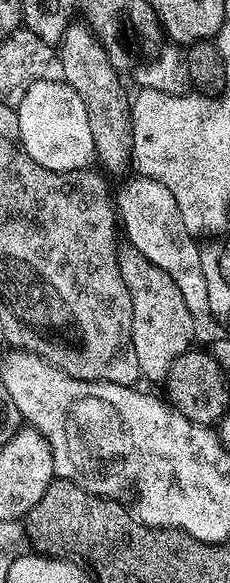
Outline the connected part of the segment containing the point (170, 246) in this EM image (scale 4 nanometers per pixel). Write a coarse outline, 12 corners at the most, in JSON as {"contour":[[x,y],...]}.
{"contour":[[165,185],[115,199],[128,244],[166,271],[193,319],[212,316],[200,244]]}

